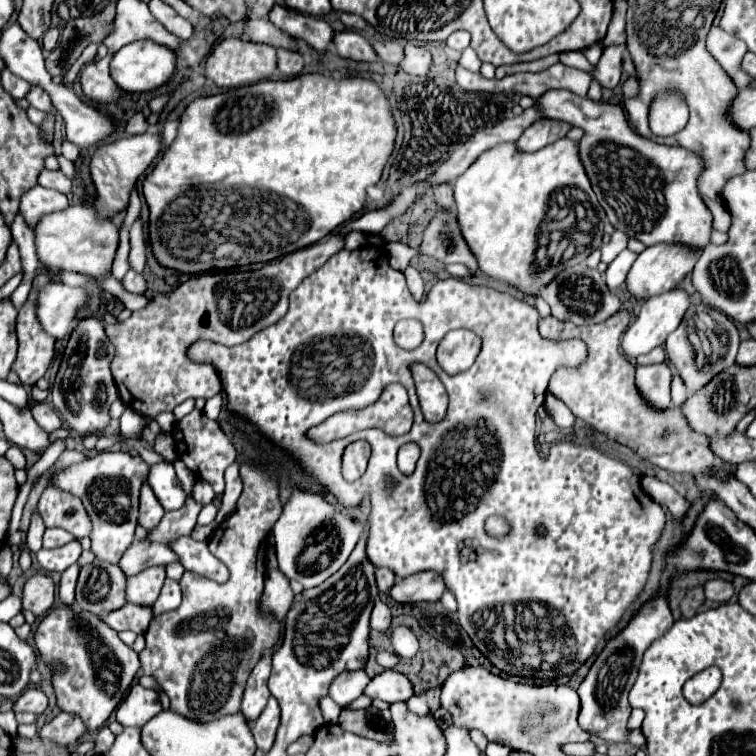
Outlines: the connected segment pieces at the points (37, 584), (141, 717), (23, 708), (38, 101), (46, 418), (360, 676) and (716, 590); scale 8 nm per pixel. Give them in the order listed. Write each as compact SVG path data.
M35 574L27 580L23 588L23 610L41 616L51 608L53 600L55 600L55 584L49 576Z
M135 684L115 714L117 714L119 724L141 728L145 722L149 722L161 710L163 708L161 708L157 692L147 690L141 684Z
M27 688L15 702L13 702L13 712L33 712L41 714L47 708L47 696L39 688Z
M31 86L31 90L27 92L27 102L33 106L33 108L37 108L37 110L41 110L41 112L49 112L49 110L53 110L53 106L51 106L51 98L47 96L47 92L41 88L41 86Z
M45 402L33 404L33 406L31 406L31 412L33 412L35 420L37 420L49 434L53 434L55 430L59 430L59 428L63 426L63 422L61 422L59 414L55 412L55 408L49 406L49 404L45 404Z
M347 670L341 672L337 678L333 678L333 682L329 684L329 696L339 704L339 706L347 706L351 704L355 698L361 696L363 686L367 686L371 678L365 674L365 670Z
M717 578L717 580L709 580L705 584L705 596L707 596L707 600L713 600L713 602L721 604L721 602L729 602L733 594L735 594L735 588L727 580Z

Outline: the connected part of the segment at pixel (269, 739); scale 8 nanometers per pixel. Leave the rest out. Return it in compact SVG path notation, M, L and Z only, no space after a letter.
M269 698L261 716L251 724L251 734L253 734L253 740L259 750L263 750L263 752L271 750L277 728L279 728L279 704L275 702L275 698Z

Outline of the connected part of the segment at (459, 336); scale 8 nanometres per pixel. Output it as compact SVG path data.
M457 330L441 340L441 346L437 348L437 362L447 374L463 372L475 362L479 346L481 342L475 334L467 330Z

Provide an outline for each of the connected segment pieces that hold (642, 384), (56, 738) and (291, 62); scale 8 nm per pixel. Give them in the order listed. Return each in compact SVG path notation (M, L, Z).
M665 362L637 366L639 392L647 398L647 402L653 402L653 406L659 406L659 408L671 406L669 384L671 384L671 370Z
M61 712L59 716L55 716L51 722L47 722L47 728L39 732L41 738L47 738L59 746L77 744L83 734L85 734L85 726L81 718L75 718L67 712Z
M277 50L277 68L285 78L299 76L303 70L303 56L289 50Z

